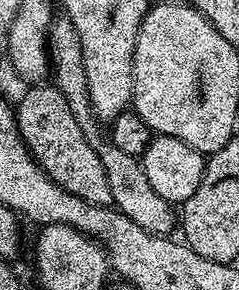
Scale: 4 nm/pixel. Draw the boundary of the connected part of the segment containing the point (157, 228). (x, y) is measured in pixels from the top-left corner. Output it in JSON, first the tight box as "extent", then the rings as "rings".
{"extent":[47,17,179,235],"rings":[[[54,17],[53,23],[49,25],[47,45],[52,85],[56,86],[59,92],[63,92],[67,104],[71,104],[71,112],[75,116],[79,128],[83,128],[83,136],[87,136],[87,144],[91,144],[91,148],[95,148],[95,152],[103,164],[103,172],[107,172],[107,184],[111,184],[112,205],[120,210],[123,216],[127,216],[135,224],[139,224],[139,228],[152,234],[172,235],[179,222],[174,203],[163,200],[163,196],[159,196],[155,192],[155,188],[151,188],[147,176],[143,176],[141,159],[127,156],[127,152],[119,152],[119,148],[115,148],[115,144],[110,142],[103,133],[102,125],[94,115],[87,92],[87,76],[83,72],[79,36],[68,18]]]}

